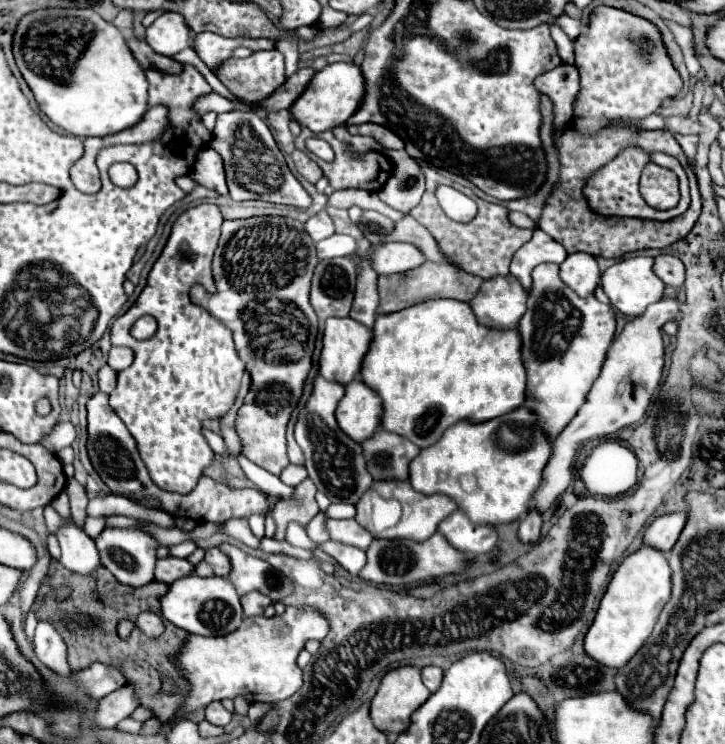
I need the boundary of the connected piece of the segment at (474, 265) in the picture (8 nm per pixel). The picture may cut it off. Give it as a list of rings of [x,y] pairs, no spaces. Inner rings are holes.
[[[421,166],[423,174],[425,174],[425,180],[427,180],[427,190],[425,190],[425,196],[421,200],[421,204],[417,208],[411,210],[411,216],[423,224],[431,236],[437,240],[441,252],[461,270],[469,272],[469,274],[475,274],[475,276],[481,276],[481,278],[493,278],[495,274],[509,274],[509,264],[511,264],[511,258],[513,254],[525,244],[531,240],[531,230],[525,230],[525,228],[517,228],[509,222],[507,218],[507,208],[505,206],[499,206],[499,204],[491,204],[491,202],[485,202],[481,198],[477,198],[469,188],[461,186],[461,184],[455,184],[451,182],[449,178],[441,176],[439,172],[435,172],[435,168],[431,166]],[[441,184],[447,184],[447,186],[453,186],[455,190],[461,190],[463,194],[467,194],[469,198],[473,198],[479,206],[479,212],[477,216],[467,222],[467,224],[461,224],[461,222],[455,222],[451,218],[447,218],[435,198],[435,188],[441,186]]]

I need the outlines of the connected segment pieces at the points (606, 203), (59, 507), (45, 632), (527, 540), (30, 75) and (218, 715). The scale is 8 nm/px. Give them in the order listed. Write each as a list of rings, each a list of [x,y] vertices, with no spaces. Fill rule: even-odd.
[[[625,150],[623,154],[619,154],[615,160],[611,160],[607,166],[603,166],[603,170],[597,170],[589,182],[587,182],[587,190],[585,190],[585,196],[589,200],[589,206],[601,214],[601,216],[619,216],[619,218],[647,218],[647,220],[659,220],[659,222],[665,222],[665,220],[671,220],[671,218],[677,218],[681,216],[687,208],[689,208],[689,184],[687,184],[687,174],[685,170],[681,168],[681,164],[677,162],[677,158],[671,158],[669,154],[643,154],[643,150]],[[647,162],[655,162],[657,166],[663,166],[663,168],[669,168],[671,172],[677,174],[679,178],[679,192],[681,192],[681,200],[677,204],[677,208],[673,210],[655,210],[651,208],[643,196],[639,194],[639,176],[641,176],[641,170],[645,168]]]
[[[61,492],[57,498],[53,498],[51,506],[63,516],[63,518],[69,518],[69,498],[65,492]]]
[[[41,620],[35,630],[35,652],[37,658],[47,664],[51,670],[59,674],[71,672],[67,664],[67,646],[61,638],[61,634],[53,628],[53,624]]]
[[[529,510],[519,524],[519,540],[523,544],[535,544],[541,536],[541,522],[543,522],[541,514],[535,510]]]
[[[43,8],[25,14],[13,36],[15,62],[29,84],[41,112],[73,136],[107,136],[121,132],[147,112],[147,80],[125,44],[123,34],[91,8]]]
[[[211,702],[207,708],[205,708],[205,716],[211,724],[215,726],[227,726],[231,722],[231,712],[227,712],[221,702]]]

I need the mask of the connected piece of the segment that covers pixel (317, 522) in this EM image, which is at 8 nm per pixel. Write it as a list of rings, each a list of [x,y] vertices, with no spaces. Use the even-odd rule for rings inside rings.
[[[319,512],[319,514],[309,522],[309,526],[307,526],[309,538],[311,538],[313,542],[317,542],[317,544],[329,540],[329,532],[327,532],[327,528],[325,528],[325,518],[327,518],[327,516],[325,516],[323,512]]]

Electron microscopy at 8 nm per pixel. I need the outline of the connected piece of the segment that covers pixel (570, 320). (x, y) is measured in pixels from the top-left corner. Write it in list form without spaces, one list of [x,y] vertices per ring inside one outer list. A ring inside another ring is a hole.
[[[539,264],[533,274],[527,312],[519,322],[523,364],[527,370],[525,406],[539,414],[539,424],[553,440],[585,402],[587,390],[601,372],[615,334],[615,310],[595,296],[577,296],[561,278],[557,264]]]

